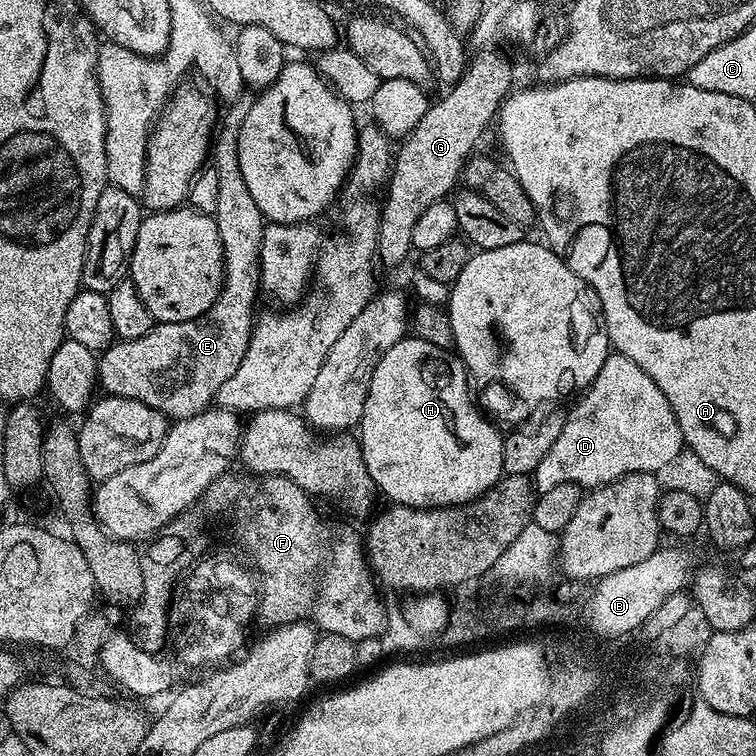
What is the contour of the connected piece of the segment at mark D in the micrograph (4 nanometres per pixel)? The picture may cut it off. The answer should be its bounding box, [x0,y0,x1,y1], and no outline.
[534,351,685,493]

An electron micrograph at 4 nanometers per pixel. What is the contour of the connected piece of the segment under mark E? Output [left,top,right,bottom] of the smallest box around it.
[98,94,266,421]

